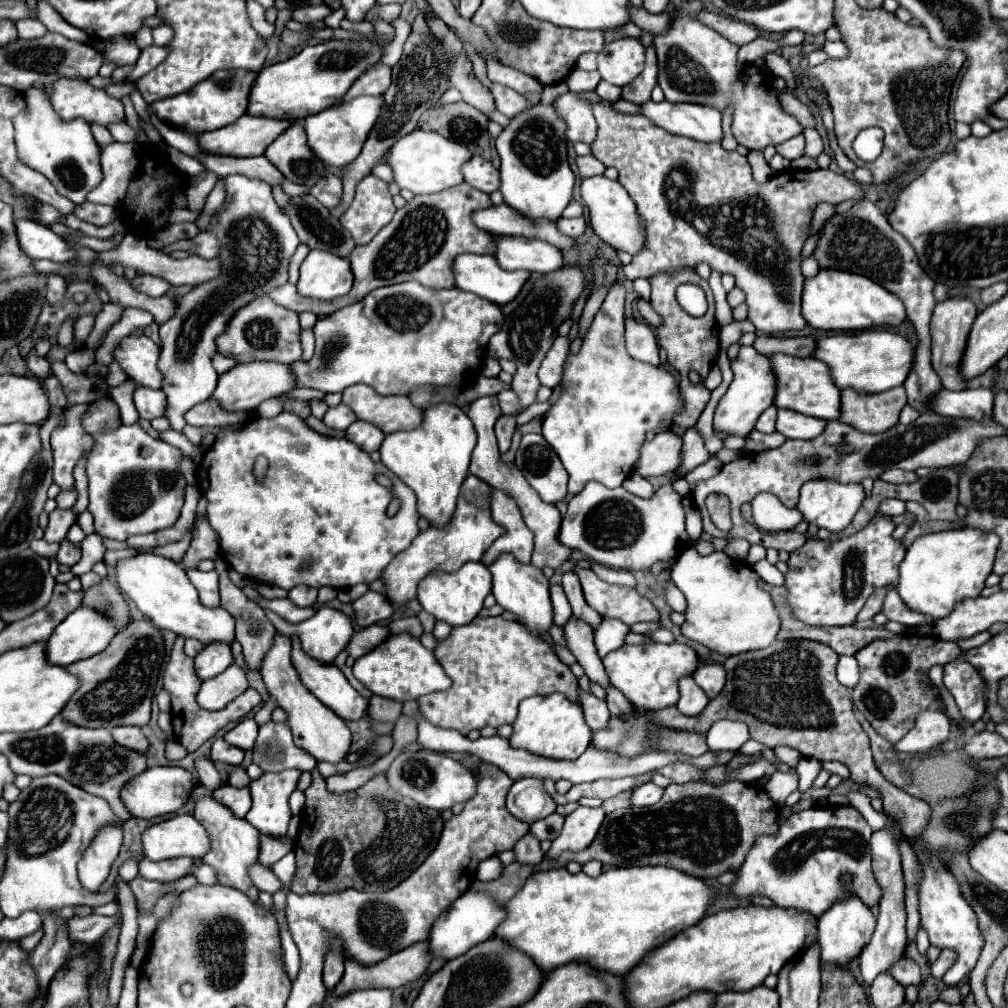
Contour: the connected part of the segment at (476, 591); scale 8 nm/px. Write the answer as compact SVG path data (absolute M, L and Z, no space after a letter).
M466 562L458 572L444 574L432 572L418 584L418 602L420 606L432 614L436 620L442 620L450 626L470 624L482 610L484 598L492 590L492 574L482 562Z

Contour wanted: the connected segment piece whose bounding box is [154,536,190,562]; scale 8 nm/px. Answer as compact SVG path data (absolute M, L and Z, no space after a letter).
M190 536L184 538L182 542L174 542L174 544L168 544L168 546L162 546L162 548L156 548L154 554L166 556L166 558L170 558L170 560L174 560L174 562L180 562L182 556L186 554L188 546L190 546Z

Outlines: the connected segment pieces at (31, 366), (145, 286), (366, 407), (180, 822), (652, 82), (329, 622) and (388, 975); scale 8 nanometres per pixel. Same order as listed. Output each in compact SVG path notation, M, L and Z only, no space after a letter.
M30 350L28 356L26 356L26 364L28 364L28 370L38 376L38 378L48 378L48 372L50 372L50 366L48 366L48 360L38 356L36 350Z
M138 274L132 282L130 282L138 292L146 294L146 296L164 296L170 290L170 284L158 276L148 276L148 274Z
M354 384L344 390L342 402L354 410L360 420L372 422L384 434L414 430L422 424L422 410L408 396L382 396L366 384Z
M178 814L164 822L152 824L142 832L142 852L154 862L178 856L200 860L208 848L210 840L206 830L190 814Z
M654 44L646 48L646 68L638 78L634 78L630 84L622 88L622 98L630 100L634 104L644 104L650 100L650 92L656 86L656 76L658 76L658 66L656 66L656 50Z
M326 606L320 608L312 618L308 618L308 620L304 620L304 622L300 622L300 624L290 624L290 622L282 620L278 614L274 614L274 612L270 612L270 610L266 610L266 616L268 616L268 620L274 624L274 628L276 628L280 634L284 634L284 636L298 636L300 642L302 642L302 650L304 650L310 658L318 660L320 664L334 664L336 656L346 648L346 644L350 642L350 638L352 638L352 634L354 634L352 624L350 624L350 618L348 618L346 614L342 614L340 610L326 608Z
M418 942L418 944L412 944L400 952L396 952L394 956L374 964L374 966L362 966L354 960L346 960L346 972L344 972L344 978L340 980L340 984L334 988L334 994L336 996L344 996L352 990L358 990L358 988L390 988L390 990L396 990L398 986L404 986L408 982L414 982L418 980L426 970L428 970L428 964L430 964L430 954L426 954L426 942Z

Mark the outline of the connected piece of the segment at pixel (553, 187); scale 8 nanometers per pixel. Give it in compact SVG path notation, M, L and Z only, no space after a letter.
M534 104L510 120L510 126L496 138L496 150L502 158L500 192L504 196L504 204L530 220L546 218L556 222L572 200L574 186L574 174L566 160L566 146L566 124L558 118L552 104Z

